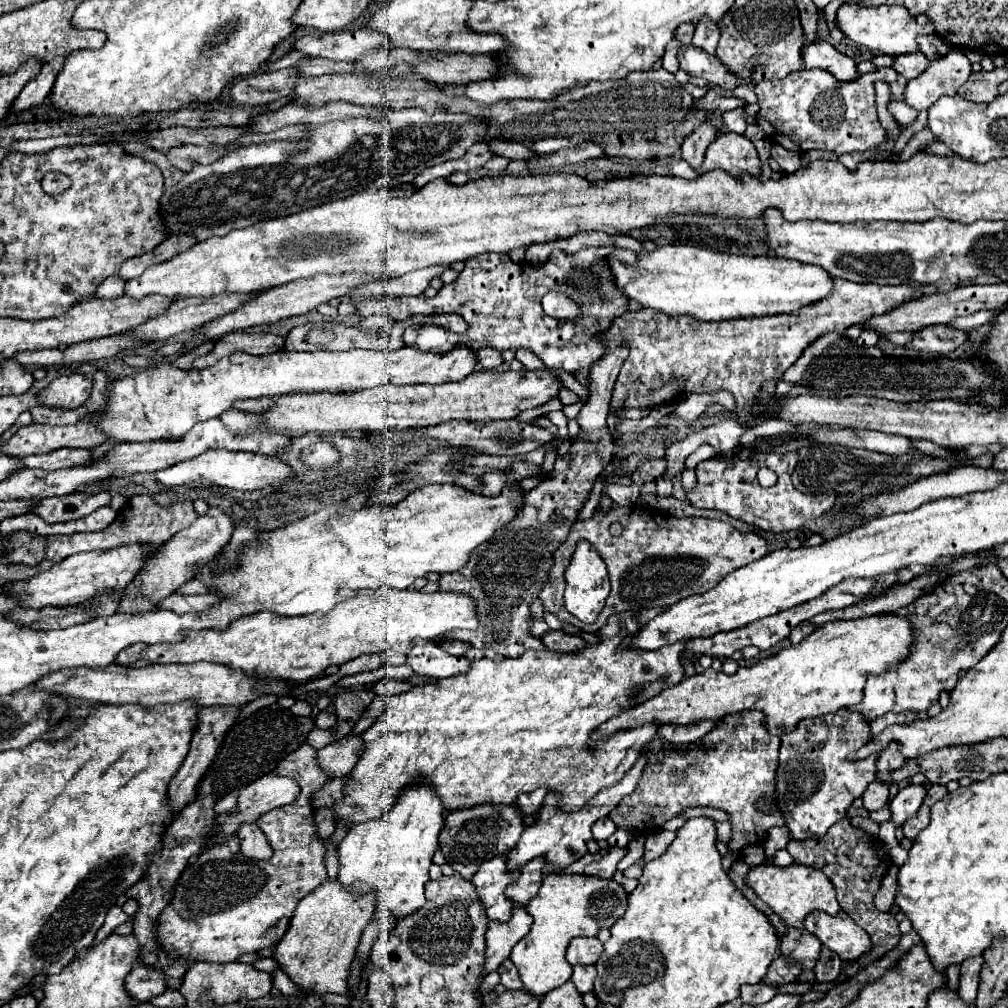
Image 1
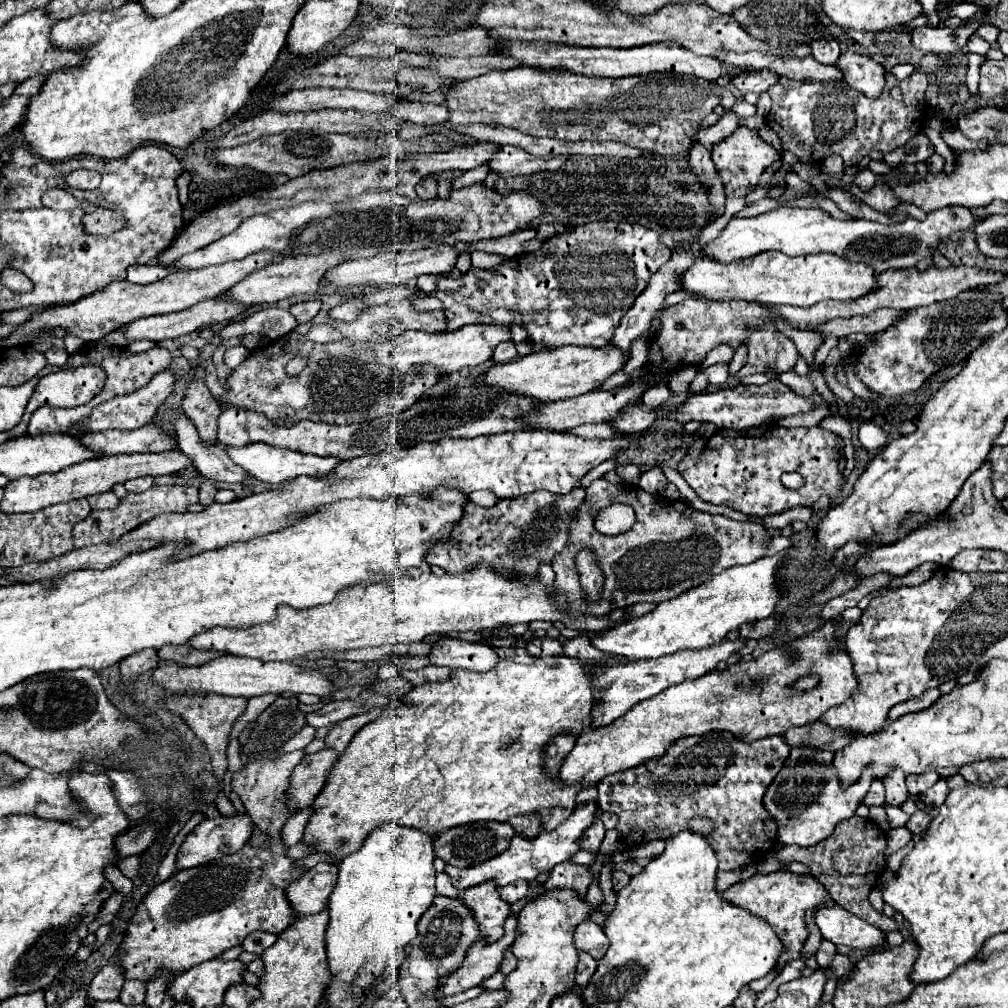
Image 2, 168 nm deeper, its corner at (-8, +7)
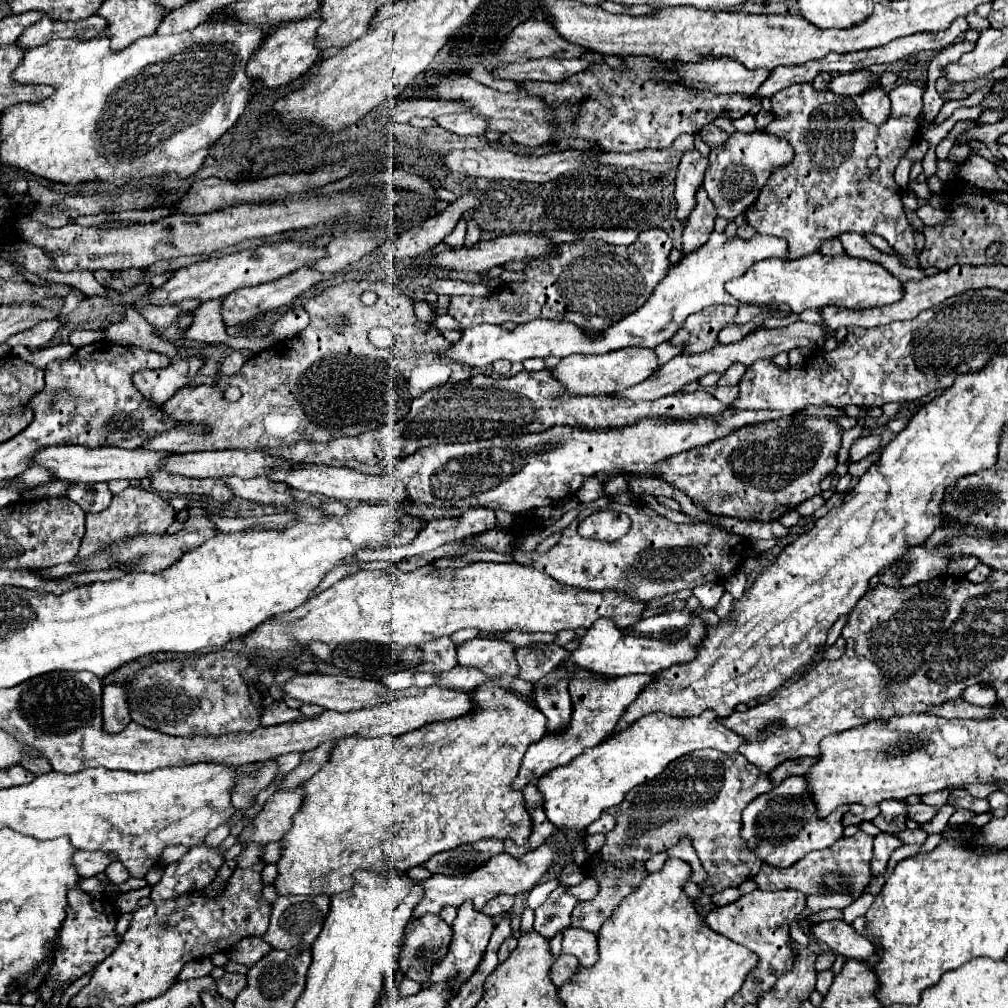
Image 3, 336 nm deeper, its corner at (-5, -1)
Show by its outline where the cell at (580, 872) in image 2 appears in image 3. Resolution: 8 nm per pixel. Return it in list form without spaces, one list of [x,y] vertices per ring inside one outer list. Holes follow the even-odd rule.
[[[569,886],[555,888],[549,898],[535,910],[535,930],[545,936],[553,938],[557,932],[569,928],[571,924],[571,912],[577,906],[577,898],[571,896]]]

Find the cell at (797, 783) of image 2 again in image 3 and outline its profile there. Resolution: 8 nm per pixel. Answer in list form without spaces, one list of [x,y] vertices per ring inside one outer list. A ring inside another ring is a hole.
[[[787,776],[779,786],[753,800],[743,814],[741,836],[757,856],[777,868],[789,868],[813,850],[823,850],[843,836],[843,814],[831,812],[827,818],[817,816],[817,806],[809,794],[807,776]]]

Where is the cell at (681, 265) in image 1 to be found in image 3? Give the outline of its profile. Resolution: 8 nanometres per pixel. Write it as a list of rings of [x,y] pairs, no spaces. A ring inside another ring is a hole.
[[[809,254],[797,260],[767,258],[749,268],[741,278],[727,282],[727,292],[747,304],[787,304],[799,314],[809,308],[843,306],[843,308],[873,308],[897,302],[903,296],[903,282],[891,276],[881,264],[851,258],[851,256],[821,256]]]

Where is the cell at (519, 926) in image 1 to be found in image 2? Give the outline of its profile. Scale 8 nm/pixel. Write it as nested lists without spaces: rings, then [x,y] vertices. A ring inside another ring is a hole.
[[[510,916],[504,926],[504,936],[492,944],[472,944],[464,956],[464,962],[458,970],[450,972],[448,976],[440,978],[436,986],[436,998],[452,996],[458,992],[464,992],[468,988],[478,986],[482,980],[490,978],[504,956],[504,948],[512,946],[512,940],[516,940],[516,916]]]

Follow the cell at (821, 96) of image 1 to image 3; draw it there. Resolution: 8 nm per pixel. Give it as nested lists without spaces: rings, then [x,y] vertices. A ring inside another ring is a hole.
[[[793,84],[785,90],[779,90],[771,96],[771,114],[773,122],[765,128],[765,132],[787,140],[795,156],[787,168],[777,168],[765,188],[761,190],[759,202],[745,214],[747,222],[759,234],[771,234],[785,238],[789,242],[789,258],[801,258],[807,254],[817,252],[823,240],[837,238],[841,232],[875,232],[885,238],[899,256],[911,256],[915,252],[915,238],[913,228],[909,226],[903,204],[901,204],[901,190],[893,180],[893,170],[899,160],[905,156],[909,146],[921,132],[921,108],[923,108],[923,92],[925,88],[919,84],[899,84],[889,92],[891,100],[891,114],[885,124],[875,126],[869,124],[859,112],[857,106],[849,96],[839,96],[829,90],[817,92],[811,84]],[[877,156],[881,160],[879,170],[867,170],[867,158]]]

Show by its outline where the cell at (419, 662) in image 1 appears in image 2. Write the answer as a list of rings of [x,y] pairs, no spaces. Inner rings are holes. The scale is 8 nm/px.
[[[446,638],[430,652],[430,664],[448,668],[470,668],[476,672],[486,672],[498,664],[498,654],[488,644],[466,642],[456,638]]]

